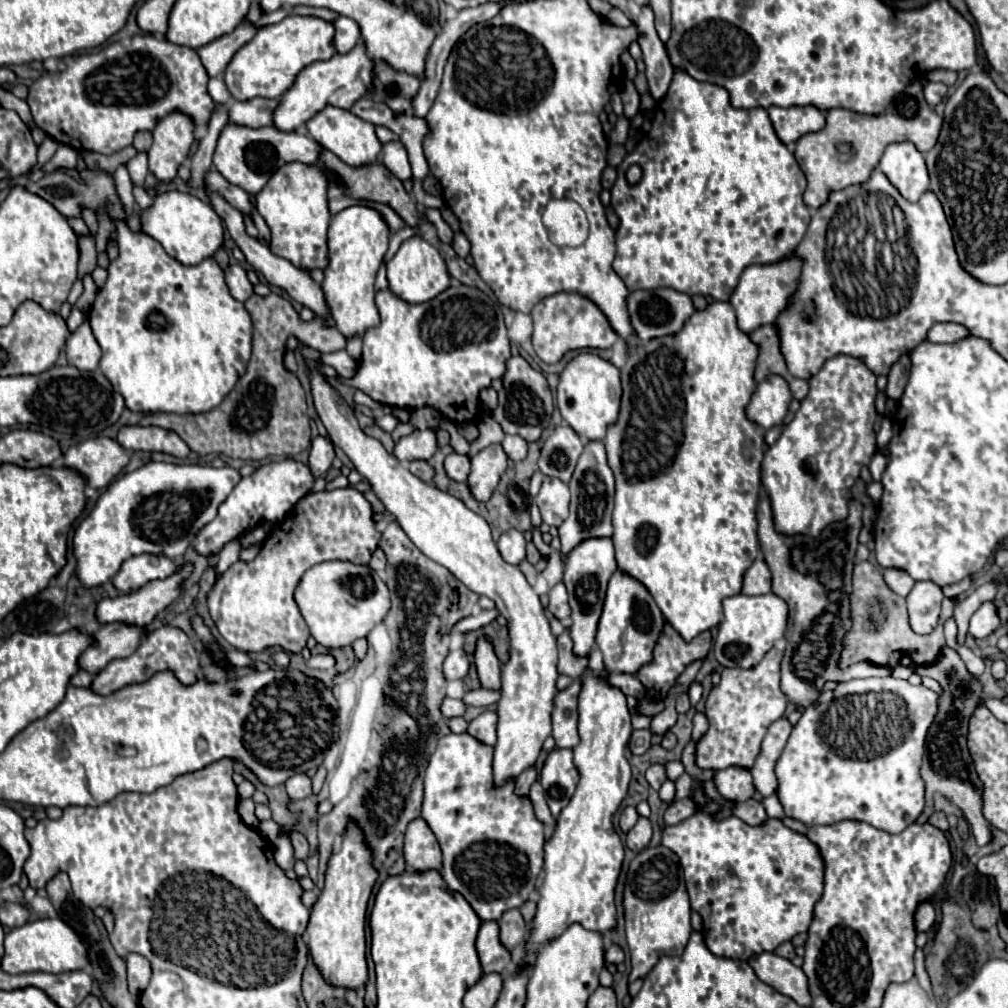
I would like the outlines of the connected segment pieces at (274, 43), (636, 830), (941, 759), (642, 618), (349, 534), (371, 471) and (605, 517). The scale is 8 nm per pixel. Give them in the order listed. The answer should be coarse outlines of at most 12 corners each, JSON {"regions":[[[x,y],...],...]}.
{"regions":[[[285,17],[225,69],[237,101],[279,99],[299,71],[335,55],[335,29]],[[639,817],[627,833],[627,847],[643,851],[651,841],[651,821]],[[943,647],[917,665],[941,685],[921,777],[969,821],[977,845],[993,841],[983,783],[967,749],[979,681]],[[615,571],[597,645],[607,673],[653,661],[663,615],[639,581]],[[353,487],[305,495],[207,599],[239,651],[301,653],[299,577],[367,565],[379,533]],[[301,345],[315,411],[415,547],[507,619],[493,777],[551,735],[557,639],[487,521],[415,477]],[[587,443],[569,481],[561,559],[611,537],[615,481],[603,443]]]}

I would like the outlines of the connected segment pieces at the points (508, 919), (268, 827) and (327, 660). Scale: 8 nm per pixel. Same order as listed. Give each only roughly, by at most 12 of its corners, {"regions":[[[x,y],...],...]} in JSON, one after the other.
{"regions":[[[519,909],[499,919],[501,943],[511,951],[525,939]],[[272,819],[260,822],[258,830],[270,842],[279,835],[280,826]],[[313,655],[307,667],[331,669],[335,659],[331,655]]]}

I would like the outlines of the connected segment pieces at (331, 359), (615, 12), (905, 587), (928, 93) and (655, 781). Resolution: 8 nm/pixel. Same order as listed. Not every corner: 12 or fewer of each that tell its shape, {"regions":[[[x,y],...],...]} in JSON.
{"regions":[[[347,351],[323,355],[339,377],[351,379],[357,363]],[[611,9],[607,21],[617,27],[629,27],[629,17],[619,9]],[[885,569],[885,583],[905,597],[915,581],[901,569]],[[929,83],[925,99],[931,107],[947,95],[947,85]],[[651,765],[645,779],[653,789],[659,789],[667,779],[663,765]]]}

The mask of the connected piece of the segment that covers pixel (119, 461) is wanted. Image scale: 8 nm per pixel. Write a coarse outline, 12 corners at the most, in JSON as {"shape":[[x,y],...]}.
{"shape":[[117,441],[71,445],[63,465],[103,489],[129,463]]}

